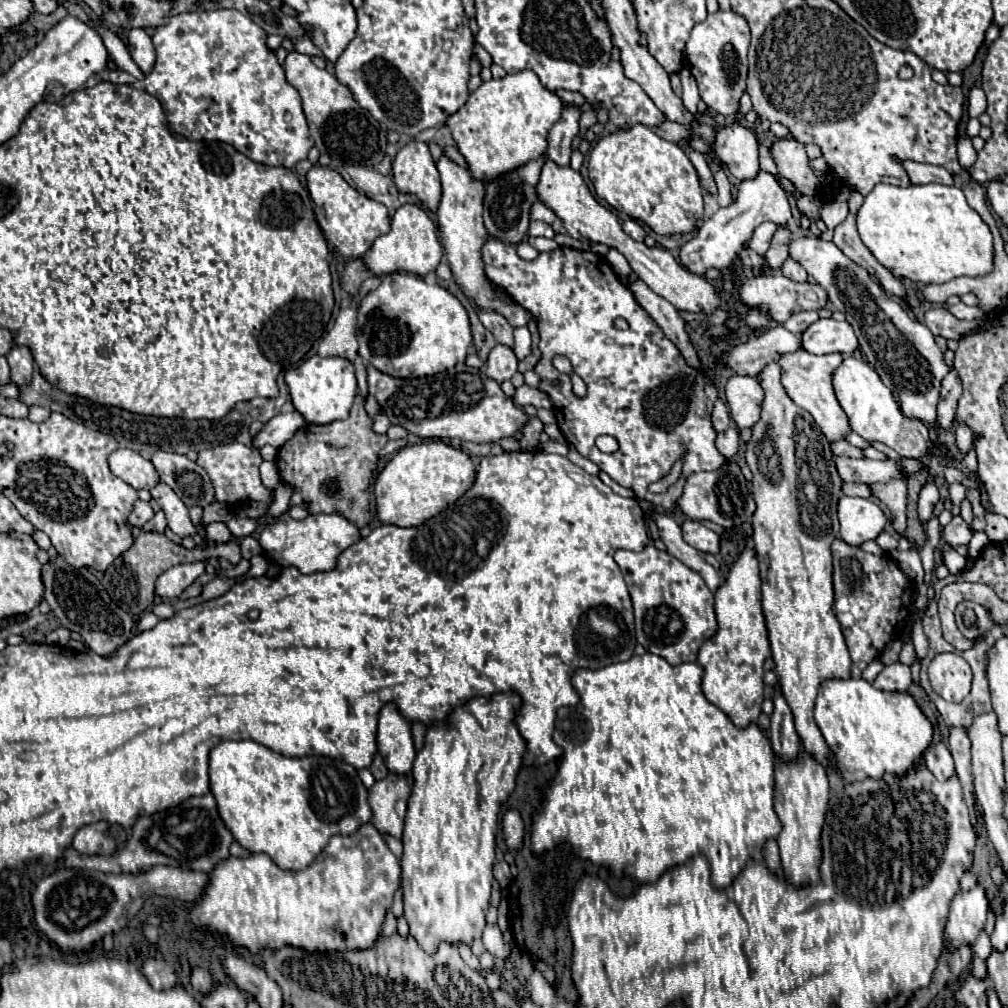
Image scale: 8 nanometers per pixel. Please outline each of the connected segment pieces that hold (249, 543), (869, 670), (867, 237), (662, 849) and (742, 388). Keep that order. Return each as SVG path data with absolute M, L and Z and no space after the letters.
M253 535L242 538L240 546L242 546L242 558L252 558L252 556L256 556L256 554L262 554L259 541Z
M874 658L874 660L866 666L866 670L862 672L862 678L868 680L868 682L874 682L874 678L876 678L882 670L884 670L884 664L880 662L880 658Z
M876 184L856 212L856 228L864 246L896 278L910 278L922 284L944 284L958 276L982 276L992 270L992 234L984 220L966 204L964 192L958 186L912 184L908 188L898 188L892 184Z
M642 654L632 656L626 662L610 664L600 670L586 670L580 668L574 672L571 678L574 688L580 694L578 708L566 718L566 722L560 722L560 728L556 728L556 744L564 750L558 772L554 778L548 780L544 794L540 798L540 810L532 816L532 836L530 836L530 850L540 856L542 852L548 852L550 848L556 848L558 844L568 842L574 848L574 854L582 860L590 860L592 864L606 866L610 872L614 872L618 878L630 876L640 884L656 882L666 868L686 864L690 856L706 854L710 863L711 882L716 888L726 888L732 884L732 880L738 876L738 872L746 866L748 858L762 860L762 846L768 838L776 838L780 832L780 822L774 814L772 800L774 800L774 752L764 736L764 732L750 724L744 730L738 730L730 718L710 704L706 696L702 694L702 668L698 664L686 662L680 666L668 664L662 656L656 654Z
M732 376L726 382L726 402L738 430L752 428L760 420L764 390L752 376Z

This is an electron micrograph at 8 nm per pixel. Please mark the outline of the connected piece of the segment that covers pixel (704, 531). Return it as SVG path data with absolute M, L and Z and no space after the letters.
M688 520L682 524L682 534L684 540L694 546L696 550L702 550L706 554L718 554L720 552L720 536L712 530L708 530L706 526L702 526L700 522Z

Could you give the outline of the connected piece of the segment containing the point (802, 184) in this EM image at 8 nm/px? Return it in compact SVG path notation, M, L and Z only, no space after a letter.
M778 140L772 144L772 156L778 166L780 176L790 180L796 192L806 196L816 196L820 188L820 180L816 178L810 158L806 156L804 144L796 140Z

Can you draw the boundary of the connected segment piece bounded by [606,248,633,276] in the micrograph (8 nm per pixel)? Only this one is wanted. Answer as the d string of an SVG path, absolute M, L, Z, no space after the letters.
M610 248L606 255L606 260L610 263L614 272L619 276L628 276L633 272L626 258L617 250Z

